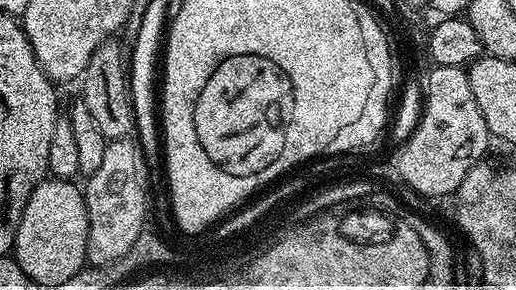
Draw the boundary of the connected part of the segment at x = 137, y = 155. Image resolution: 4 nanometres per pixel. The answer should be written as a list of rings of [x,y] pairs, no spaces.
[[[134,138],[113,139],[108,142],[105,157],[101,161],[97,173],[86,180],[85,198],[87,201],[87,263],[90,266],[103,268],[123,260],[133,249],[138,235],[145,230],[143,222],[149,219],[149,184],[147,181],[147,162],[143,151]]]

